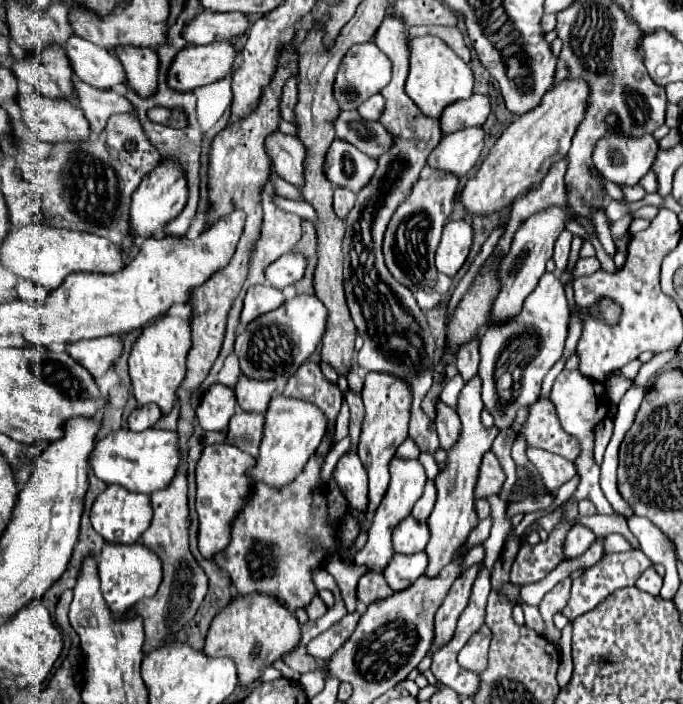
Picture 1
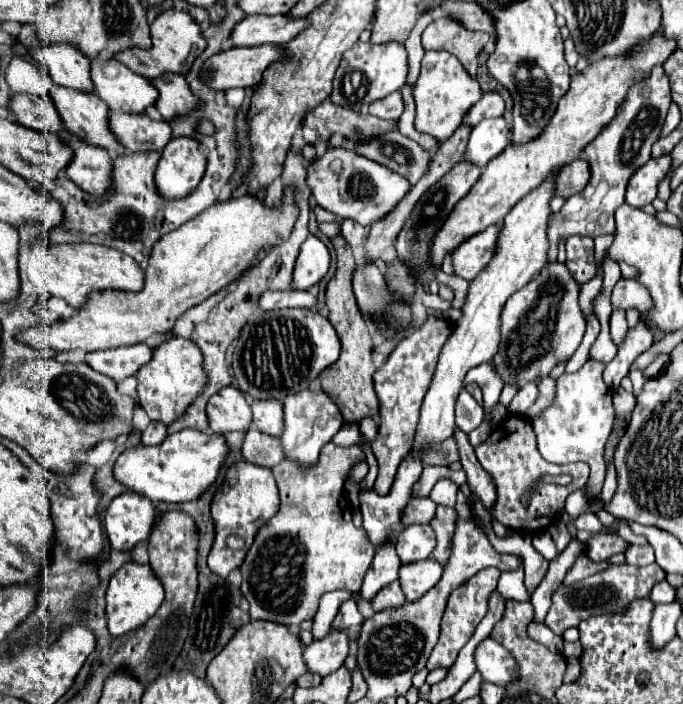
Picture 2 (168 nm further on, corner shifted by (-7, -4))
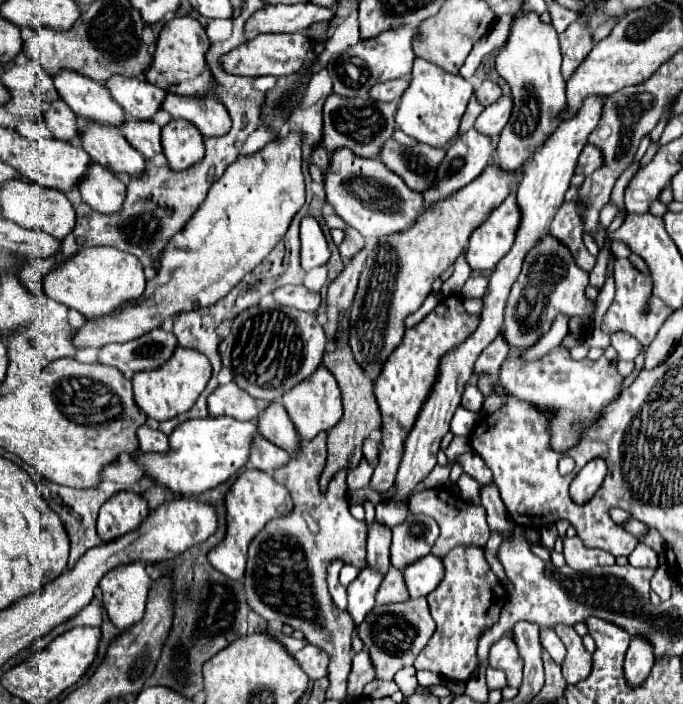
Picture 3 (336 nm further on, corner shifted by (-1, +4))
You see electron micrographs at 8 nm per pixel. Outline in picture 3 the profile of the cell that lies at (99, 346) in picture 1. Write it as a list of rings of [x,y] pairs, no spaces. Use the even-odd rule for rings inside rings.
[[[155,328],[131,342],[103,346],[99,350],[97,362],[113,366],[119,372],[153,370],[171,358],[173,348],[177,348],[175,334],[165,334],[161,328]]]

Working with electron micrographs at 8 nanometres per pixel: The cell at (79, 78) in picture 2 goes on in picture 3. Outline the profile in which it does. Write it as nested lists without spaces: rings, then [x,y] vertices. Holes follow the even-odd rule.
[[[63,68],[53,76],[53,82],[77,116],[111,126],[119,126],[125,120],[123,108],[111,100],[111,94],[97,80]]]

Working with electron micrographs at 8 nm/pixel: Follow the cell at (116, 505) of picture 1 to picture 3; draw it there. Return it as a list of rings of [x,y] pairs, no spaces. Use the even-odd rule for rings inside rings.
[[[117,492],[101,508],[97,518],[97,532],[103,542],[111,542],[127,532],[133,532],[141,526],[149,514],[147,502],[141,494],[135,492]]]

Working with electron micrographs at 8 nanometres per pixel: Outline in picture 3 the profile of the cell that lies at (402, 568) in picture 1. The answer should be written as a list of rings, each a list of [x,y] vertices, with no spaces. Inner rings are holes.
[[[433,554],[423,556],[423,560],[409,564],[405,570],[405,584],[411,598],[427,596],[433,588],[437,588],[439,580],[443,578],[443,562]]]

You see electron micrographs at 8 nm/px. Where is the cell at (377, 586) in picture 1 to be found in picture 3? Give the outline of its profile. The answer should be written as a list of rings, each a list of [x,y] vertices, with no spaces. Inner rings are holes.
[[[391,566],[375,594],[375,600],[377,600],[377,604],[391,604],[391,602],[403,602],[407,598],[409,598],[409,592],[407,592],[407,586],[403,580],[403,572],[399,568]]]

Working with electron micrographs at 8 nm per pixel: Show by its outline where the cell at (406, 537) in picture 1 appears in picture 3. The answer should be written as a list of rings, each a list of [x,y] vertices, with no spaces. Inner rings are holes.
[[[409,514],[407,520],[393,528],[391,542],[391,564],[405,568],[411,562],[427,556],[439,536],[435,520],[425,514]]]

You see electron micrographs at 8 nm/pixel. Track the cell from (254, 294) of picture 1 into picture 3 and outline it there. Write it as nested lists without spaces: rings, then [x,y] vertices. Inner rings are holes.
[[[281,286],[273,290],[273,298],[283,306],[291,306],[303,312],[315,312],[321,302],[319,294],[307,290],[305,286]]]

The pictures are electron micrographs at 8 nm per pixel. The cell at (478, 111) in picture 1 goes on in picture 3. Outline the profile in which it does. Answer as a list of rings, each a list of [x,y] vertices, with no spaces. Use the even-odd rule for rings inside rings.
[[[489,80],[481,82],[481,84],[477,86],[477,90],[475,90],[475,98],[477,98],[477,102],[479,102],[481,106],[493,104],[499,96],[501,96],[501,88],[499,88],[495,82],[489,82]]]

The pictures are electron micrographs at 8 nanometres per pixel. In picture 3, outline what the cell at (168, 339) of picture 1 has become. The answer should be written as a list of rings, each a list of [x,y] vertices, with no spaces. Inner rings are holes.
[[[177,346],[173,356],[165,364],[161,364],[159,368],[153,368],[149,372],[137,372],[131,382],[133,382],[135,402],[139,404],[139,408],[149,418],[161,422],[161,420],[171,420],[181,412],[187,412],[195,404],[195,400],[199,398],[203,388],[207,386],[209,378],[211,378],[211,364],[209,364],[207,356],[203,356],[195,348]]]

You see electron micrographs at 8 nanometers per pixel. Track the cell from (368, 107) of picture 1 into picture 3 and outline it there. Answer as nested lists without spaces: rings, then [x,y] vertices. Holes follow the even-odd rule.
[[[399,78],[399,80],[389,80],[389,82],[383,82],[383,84],[375,84],[371,90],[369,90],[369,96],[377,102],[391,102],[391,100],[399,100],[403,96],[403,92],[407,90],[409,82],[405,78]]]

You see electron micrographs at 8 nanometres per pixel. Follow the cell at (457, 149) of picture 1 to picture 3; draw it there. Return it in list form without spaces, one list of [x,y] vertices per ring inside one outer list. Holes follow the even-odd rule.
[[[501,96],[497,102],[487,106],[479,114],[479,118],[475,120],[475,130],[489,136],[489,138],[497,138],[509,120],[511,106],[513,106],[511,96]]]

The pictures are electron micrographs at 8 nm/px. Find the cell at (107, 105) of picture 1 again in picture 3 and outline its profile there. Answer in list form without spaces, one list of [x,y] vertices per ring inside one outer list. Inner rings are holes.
[[[127,118],[119,130],[125,140],[145,158],[153,158],[157,152],[161,152],[161,126],[157,122]]]

